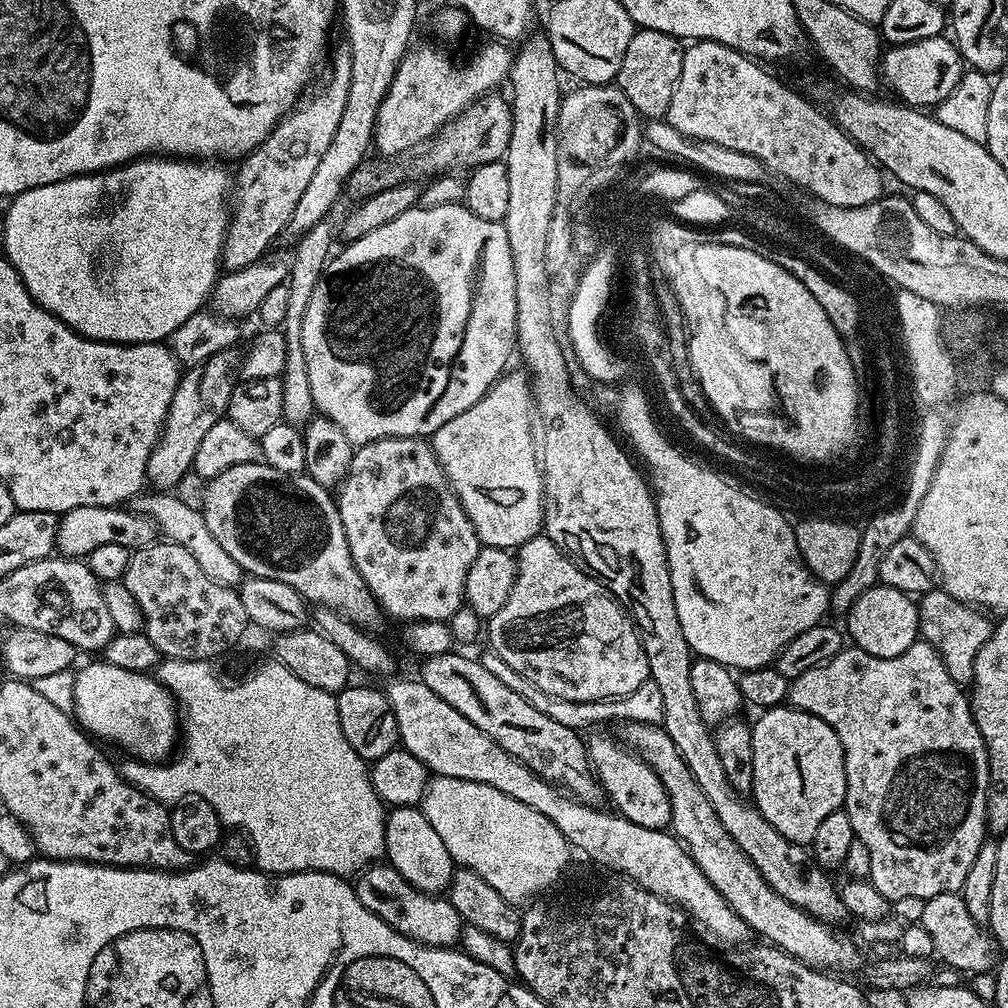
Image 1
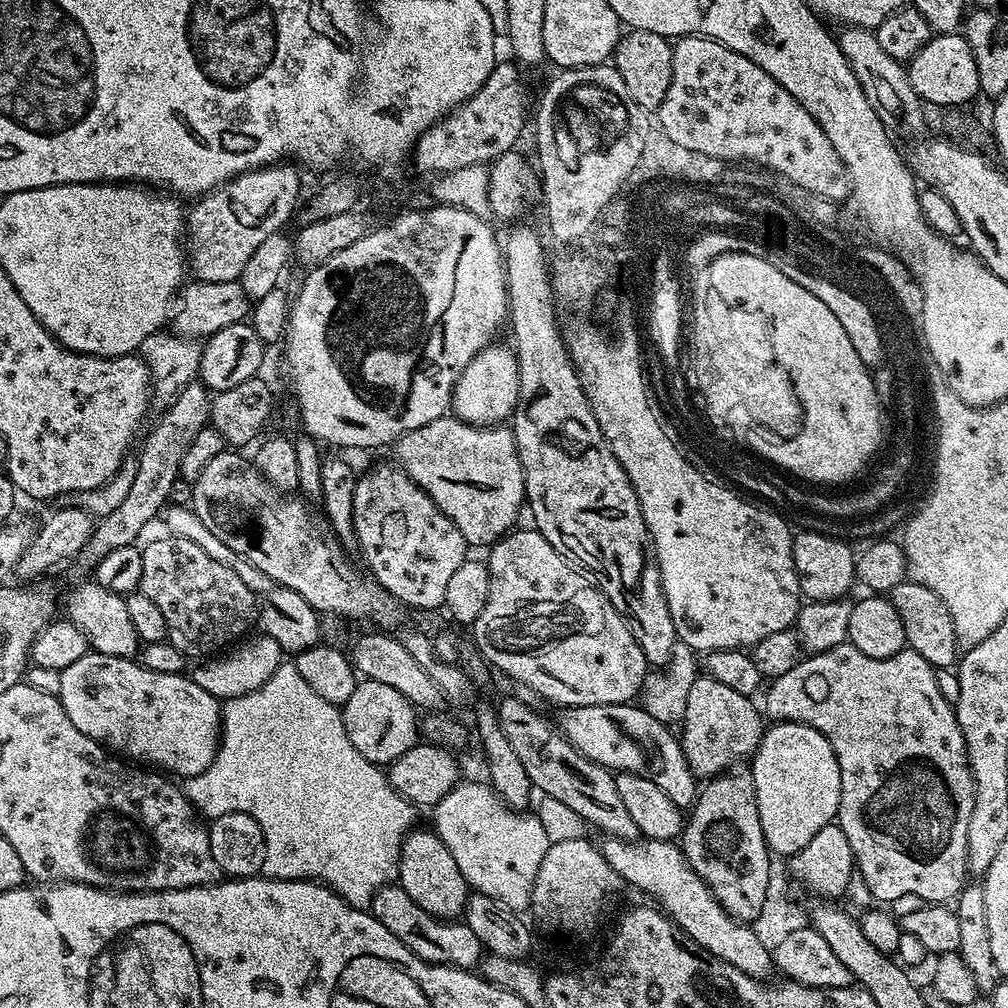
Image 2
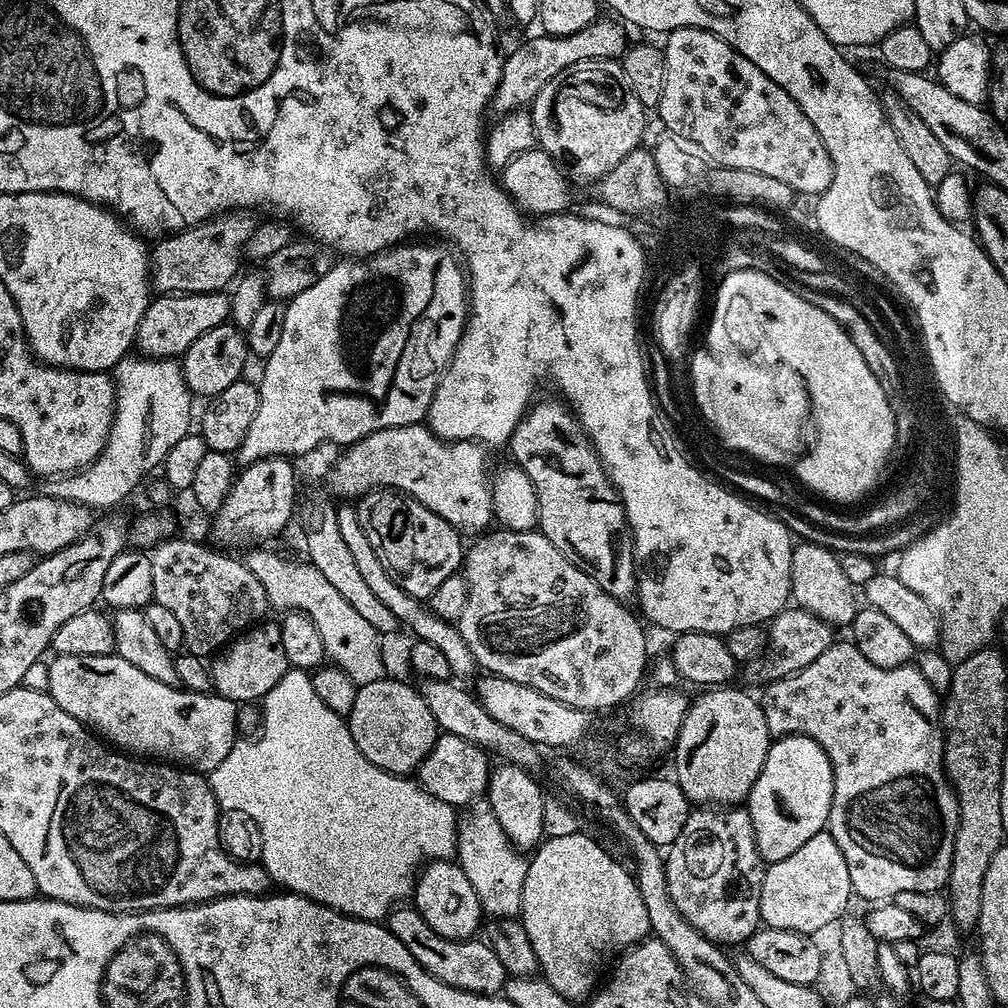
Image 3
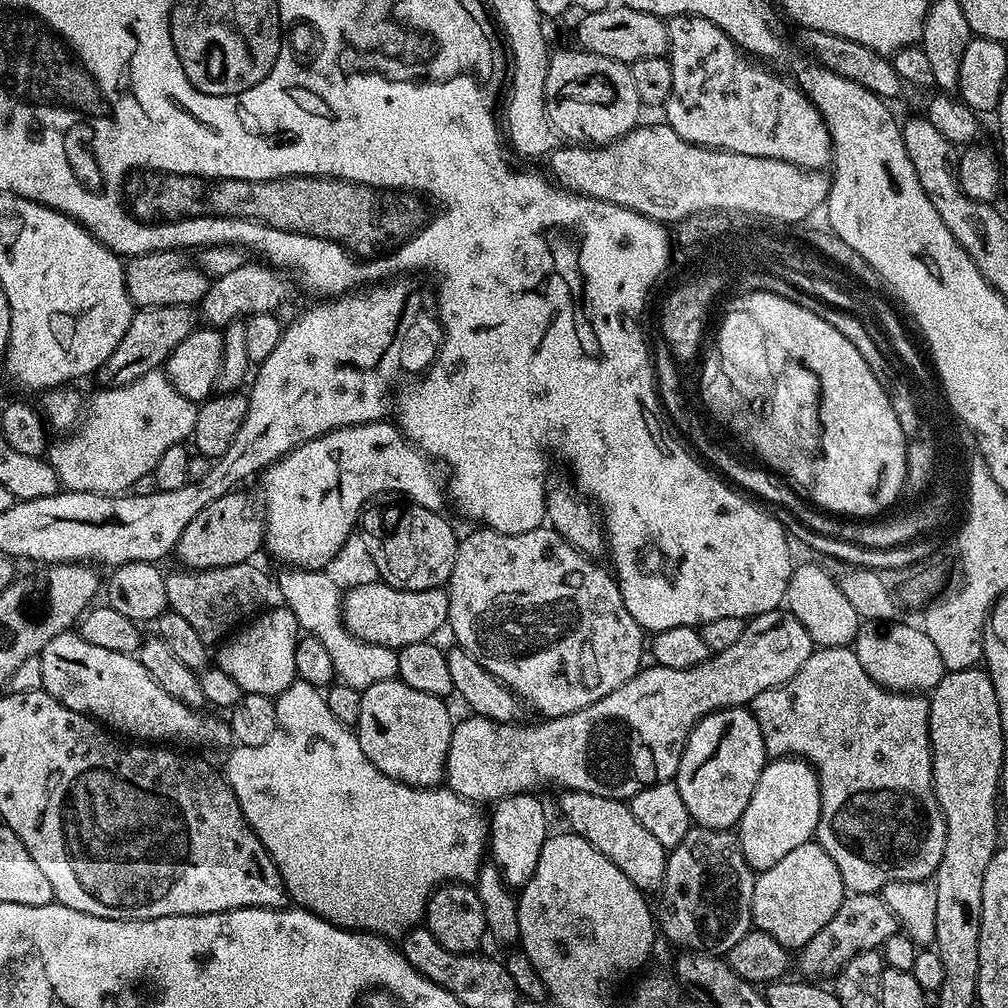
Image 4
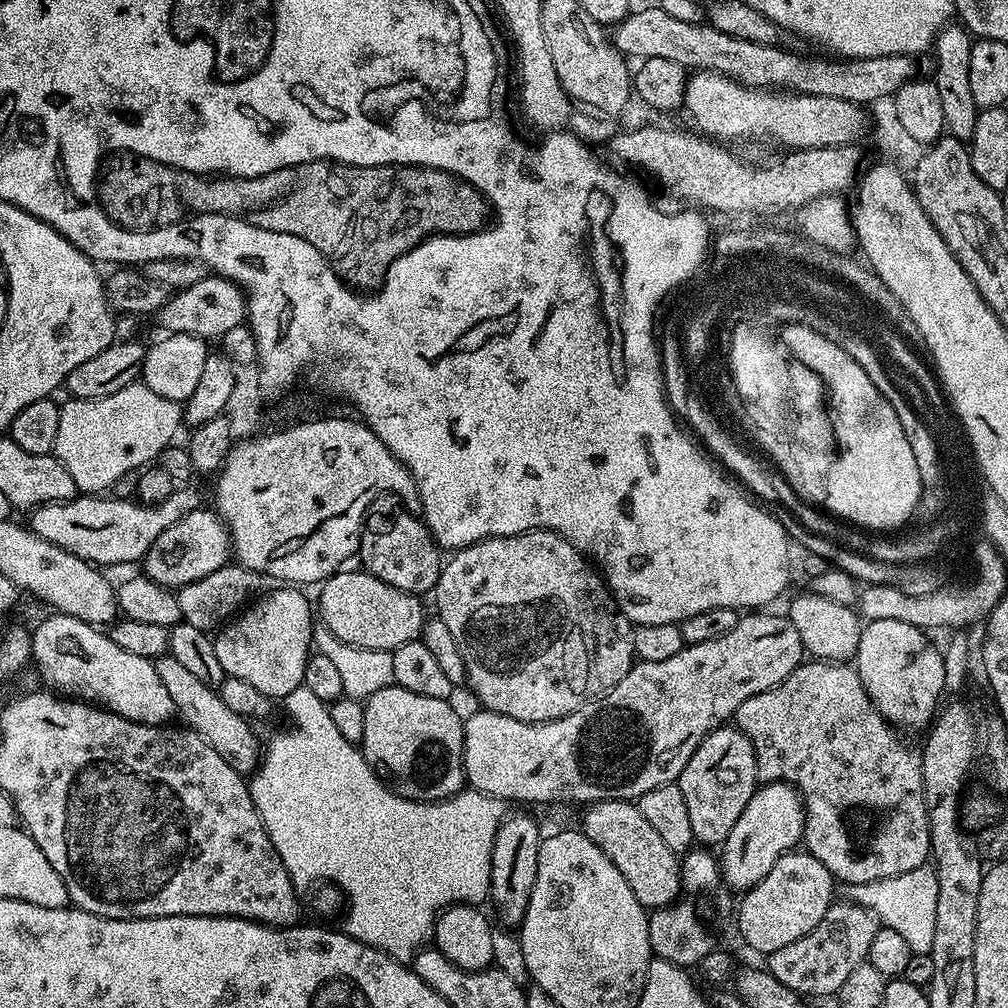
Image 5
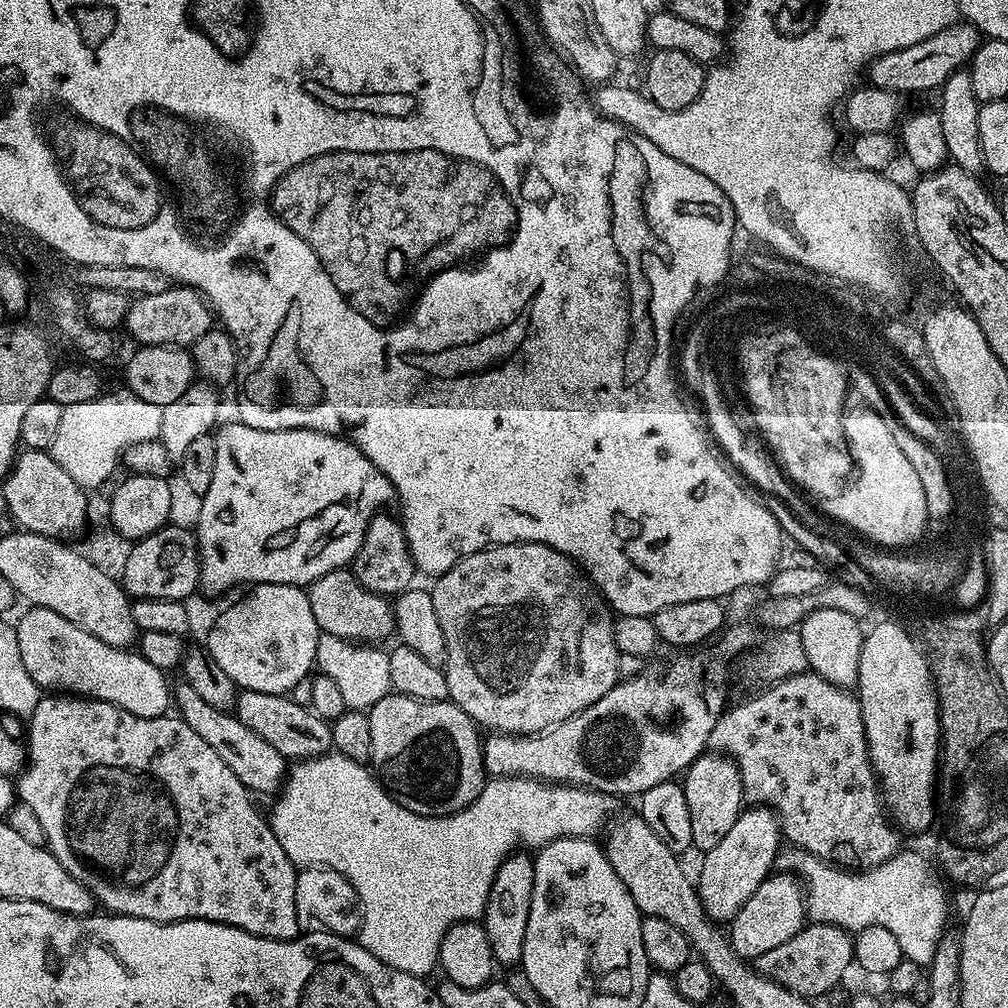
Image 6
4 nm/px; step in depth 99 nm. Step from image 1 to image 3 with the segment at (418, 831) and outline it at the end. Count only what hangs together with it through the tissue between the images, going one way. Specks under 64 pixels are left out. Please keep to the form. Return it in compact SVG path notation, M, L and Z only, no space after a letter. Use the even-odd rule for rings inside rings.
M455 859L430 860L424 865L416 877L414 907L422 914L426 926L430 926L434 934L442 934L442 938L471 940L479 933L476 932L479 928L481 931L482 909L478 902L478 894L474 894L474 886L470 886L470 878L466 878L466 874Z

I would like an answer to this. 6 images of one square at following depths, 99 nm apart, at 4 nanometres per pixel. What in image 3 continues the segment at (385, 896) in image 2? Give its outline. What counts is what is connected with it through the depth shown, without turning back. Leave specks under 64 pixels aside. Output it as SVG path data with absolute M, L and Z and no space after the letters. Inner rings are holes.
M412 906L393 908L386 917L386 926L390 930L390 934L394 934L398 938L398 942L402 942L402 946L406 946L406 950L410 950L410 954L414 954L414 962L418 962L418 966L425 968L434 978L446 982L446 986L454 986L458 990L466 990L483 996L503 993L504 984L510 977L507 970L502 966L498 954L494 954L492 947L483 939L451 940L450 938L442 938L442 934L434 934L434 930L430 930L430 926L426 926L422 914Z

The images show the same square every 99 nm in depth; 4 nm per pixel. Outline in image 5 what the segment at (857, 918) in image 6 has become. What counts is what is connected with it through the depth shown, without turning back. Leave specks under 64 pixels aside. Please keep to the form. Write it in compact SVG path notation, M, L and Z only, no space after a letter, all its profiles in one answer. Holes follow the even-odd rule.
M935 867L915 868L894 878L882 878L878 882L849 884L847 899L860 904L873 913L881 925L898 930L902 938L918 955L931 953L934 946L934 917L938 914L938 878Z

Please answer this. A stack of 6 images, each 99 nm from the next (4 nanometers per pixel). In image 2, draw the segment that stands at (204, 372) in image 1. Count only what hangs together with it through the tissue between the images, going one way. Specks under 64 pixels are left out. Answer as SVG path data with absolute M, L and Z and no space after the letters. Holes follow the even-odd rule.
M193 382L182 389L180 395L161 412L164 413L161 414L160 421L149 430L148 437L145 438L144 445L140 448L140 460L135 461L136 473L134 482L130 482L130 494L126 494L122 506L118 506L118 510L110 510L108 516L101 516L95 521L90 534L90 542L86 542L86 546L82 546L82 550L78 554L78 560L81 560L88 570L95 569L96 564L102 562L102 558L106 558L106 554L110 554L110 550L133 547L137 543L136 539L139 538L144 524L150 523L155 516L157 519L163 513L169 503L170 489L173 487L174 481L180 478L180 463L186 450L190 447L190 442L194 442L194 438L198 438L198 434L203 428L209 427L212 396L203 384Z

